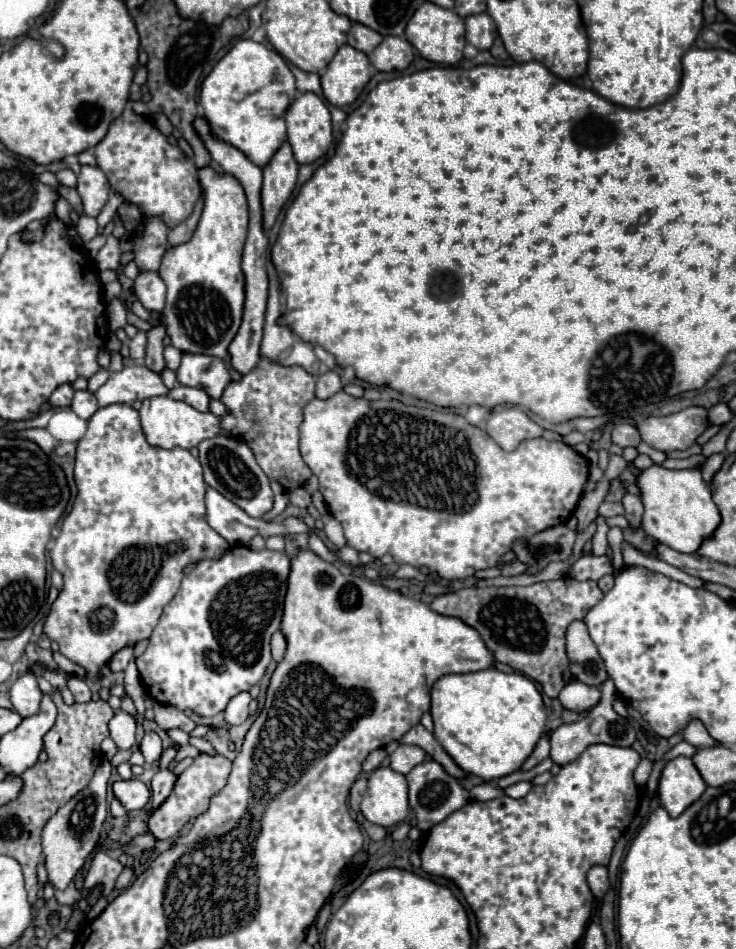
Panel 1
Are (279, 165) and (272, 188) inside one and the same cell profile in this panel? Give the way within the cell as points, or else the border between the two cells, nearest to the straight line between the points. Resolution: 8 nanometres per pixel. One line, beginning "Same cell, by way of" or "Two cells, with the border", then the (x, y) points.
Same cell, by way of (268, 182)

